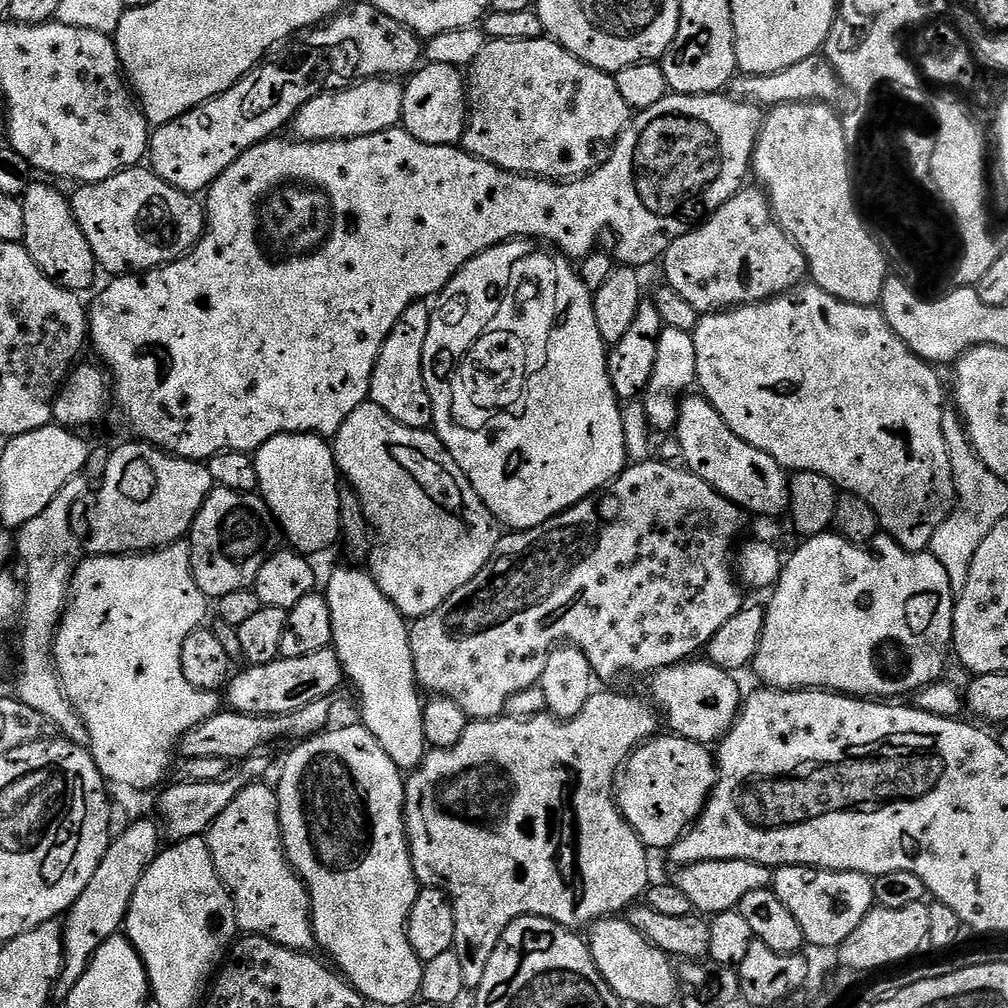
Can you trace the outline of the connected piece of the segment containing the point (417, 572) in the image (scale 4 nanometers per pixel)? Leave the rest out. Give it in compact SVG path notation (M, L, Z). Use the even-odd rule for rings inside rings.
M365 402L342 422L331 445L339 475L356 491L374 537L370 548L370 575L406 618L419 618L438 610L454 590L466 586L494 554L501 525L478 498L468 475L454 462L435 431L402 426L382 406Z

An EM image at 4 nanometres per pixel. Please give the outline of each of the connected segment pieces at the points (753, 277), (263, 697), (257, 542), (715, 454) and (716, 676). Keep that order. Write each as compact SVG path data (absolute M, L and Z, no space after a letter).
M756 186L741 188L707 220L682 234L682 238L675 240L664 252L663 264L667 287L682 294L698 314L723 312L741 304L761 304L763 300L792 291L805 279L808 271L802 250L798 250L796 243L774 222L767 195Z
M333 647L306 654L306 658L278 658L269 664L254 664L245 669L229 679L226 704L233 712L251 716L285 716L297 712L310 706L310 702L328 700L331 692L346 680L344 667Z
M213 487L206 498L198 518L192 523L190 543L192 546L192 573L198 582L198 590L202 590L205 598L219 598L234 590L252 588L258 578L258 570L267 562L269 555L281 547L282 533L280 525L272 516L267 502L259 494L226 490Z
M688 394L680 401L680 413L676 419L674 437L680 443L680 452L684 455L683 463L689 472L694 473L702 482L714 486L718 494L725 496L730 502L734 502L739 508L743 508L745 513L756 516L784 516L788 511L788 486L786 483L785 469L781 468L770 454L750 446L750 442L742 442L726 422L722 422L722 414L710 406L710 402L703 394Z
M692 658L687 662L672 664L660 672L651 673L650 700L662 713L667 727L669 724L672 727L669 729L675 735L705 746L712 746L728 735L732 723L740 715L742 692L740 696L736 679L733 673L709 664L707 659Z

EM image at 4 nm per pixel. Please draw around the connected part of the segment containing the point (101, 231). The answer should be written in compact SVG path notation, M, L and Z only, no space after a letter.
M147 167L126 168L102 182L80 184L76 193L71 193L72 213L82 226L82 234L86 234L86 242L90 242L90 250L94 250L96 263L113 277L143 274L161 268L175 260L180 260L196 247L196 243L204 237L206 208L200 204L195 195L180 192L174 186L162 182Z

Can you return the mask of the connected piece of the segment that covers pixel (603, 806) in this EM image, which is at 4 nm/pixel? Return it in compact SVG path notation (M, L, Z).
M596 690L586 702L586 706L582 706L580 713L569 720L559 721L551 714L541 714L528 719L516 719L504 714L494 720L472 720L466 734L462 734L462 738L453 748L431 749L423 762L411 769L404 785L404 829L408 835L410 858L416 879L423 887L440 888L452 899L454 950L458 954L458 962L462 962L462 982L465 989L475 990L480 987L482 974L486 974L486 966L490 962L490 954L494 954L504 928L510 926L510 922L514 922L519 916L541 916L558 922L564 928L584 930L597 920L623 913L647 893L650 887L649 849L644 847L636 831L620 813L614 795L618 773L628 763L629 756L641 744L653 739L662 728L662 720L657 709L647 699L644 700L639 700L636 696L623 696L620 692Z

